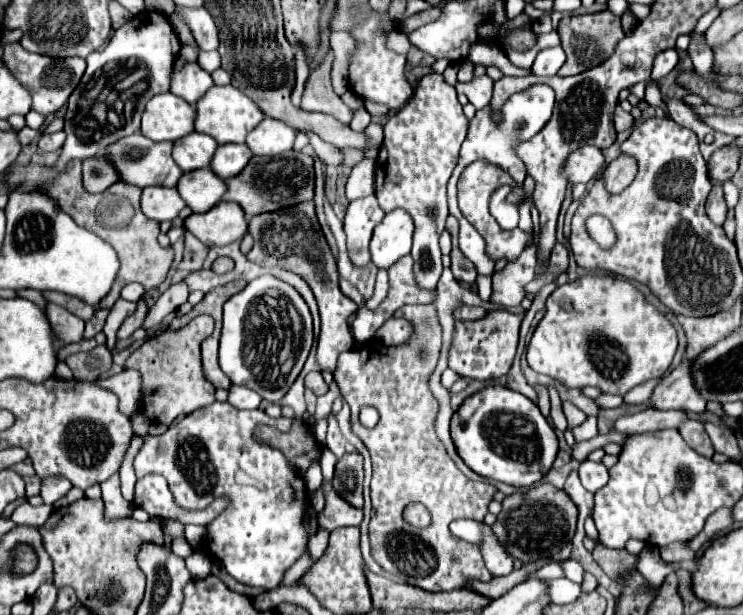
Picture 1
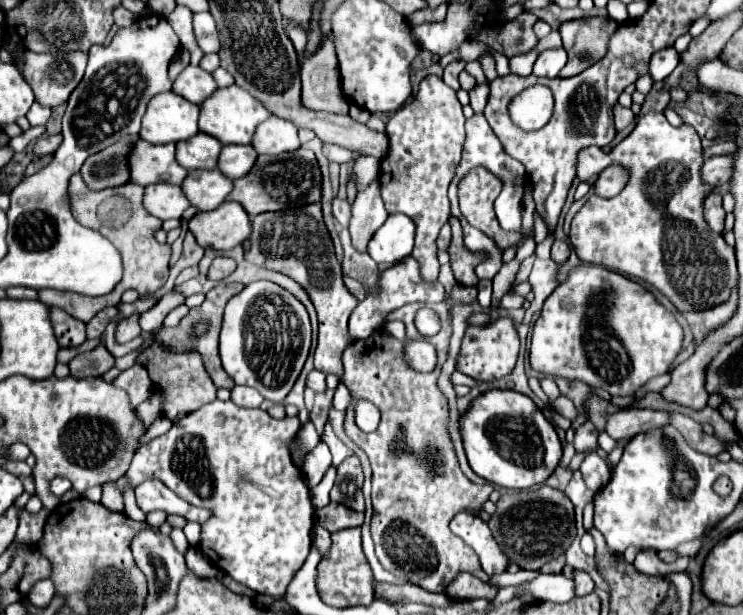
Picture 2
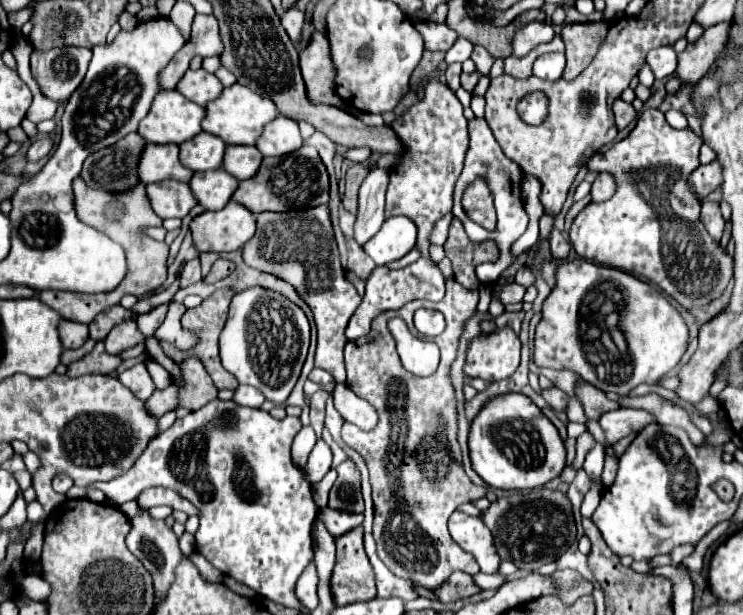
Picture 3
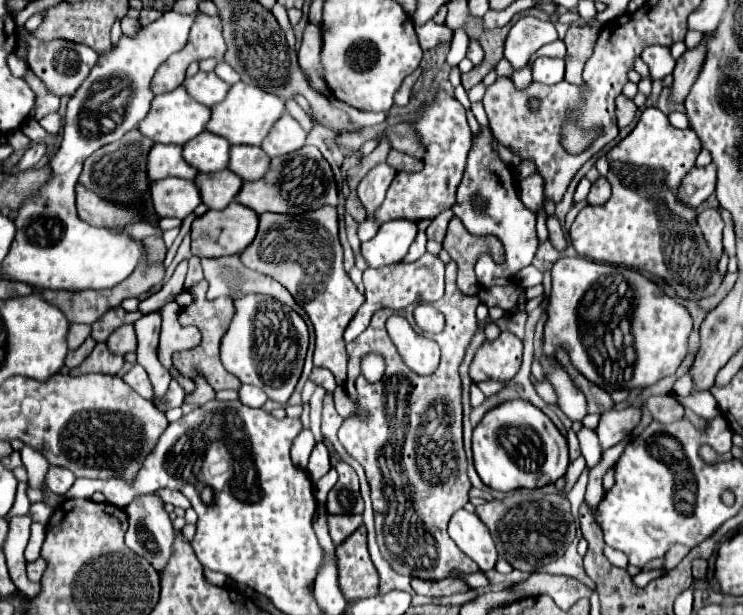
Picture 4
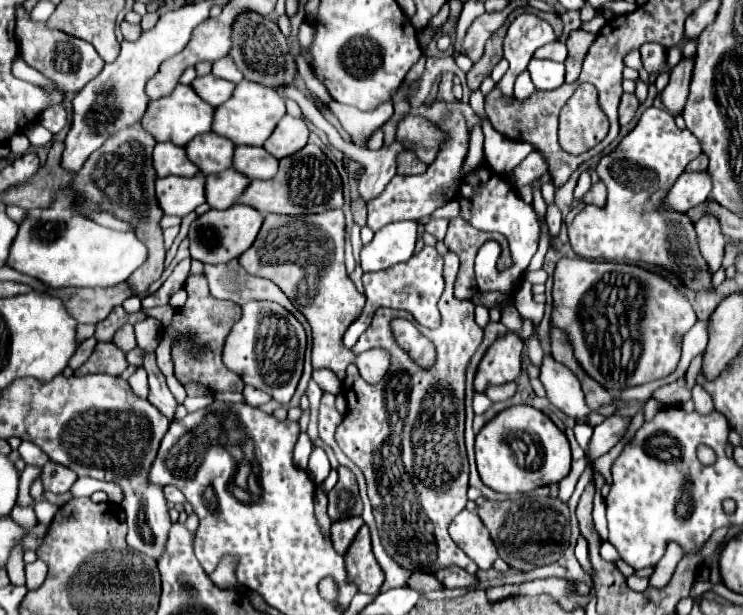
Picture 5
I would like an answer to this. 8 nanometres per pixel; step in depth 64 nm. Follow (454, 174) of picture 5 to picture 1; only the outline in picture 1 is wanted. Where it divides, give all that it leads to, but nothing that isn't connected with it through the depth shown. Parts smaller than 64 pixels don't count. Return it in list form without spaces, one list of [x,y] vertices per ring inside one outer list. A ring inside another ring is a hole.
[[[442,74],[424,76],[420,80],[418,88],[414,90],[412,98],[408,100],[408,104],[404,108],[400,108],[398,112],[394,112],[394,116],[390,116],[388,122],[384,124],[384,144],[380,146],[380,154],[376,158],[376,196],[378,196],[380,208],[384,208],[384,212],[402,208],[412,216],[415,230],[410,254],[414,259],[416,282],[422,288],[436,288],[438,278],[442,274],[438,238],[440,238],[440,232],[444,230],[444,224],[448,218],[446,184],[456,166],[458,152],[464,142],[466,130],[468,130],[468,120],[462,112],[462,104],[456,98],[456,90],[454,90],[454,86],[444,82]]]

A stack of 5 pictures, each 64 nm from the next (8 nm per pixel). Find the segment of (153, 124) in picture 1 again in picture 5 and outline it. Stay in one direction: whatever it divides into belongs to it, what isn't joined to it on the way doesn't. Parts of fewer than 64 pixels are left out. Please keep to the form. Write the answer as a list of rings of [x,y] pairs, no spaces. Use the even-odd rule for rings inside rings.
[[[178,84],[172,94],[160,98],[160,100],[150,100],[146,114],[142,118],[142,126],[156,138],[156,142],[172,142],[176,146],[186,146],[194,136],[206,134],[212,130],[214,122],[214,108],[204,102],[192,86],[182,86]]]

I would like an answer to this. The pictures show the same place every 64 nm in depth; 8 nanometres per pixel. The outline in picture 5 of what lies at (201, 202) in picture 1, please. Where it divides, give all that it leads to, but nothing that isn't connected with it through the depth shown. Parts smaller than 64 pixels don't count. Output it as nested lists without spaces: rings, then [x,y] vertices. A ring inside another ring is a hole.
[[[228,168],[228,172],[218,172],[216,176],[206,176],[206,180],[206,202],[214,210],[226,210],[234,206],[250,184],[250,178],[234,168]]]

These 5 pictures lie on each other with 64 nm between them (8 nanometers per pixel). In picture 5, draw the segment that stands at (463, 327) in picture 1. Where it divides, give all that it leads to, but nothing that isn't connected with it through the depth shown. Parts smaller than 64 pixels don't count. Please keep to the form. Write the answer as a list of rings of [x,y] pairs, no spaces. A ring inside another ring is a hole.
[[[508,332],[506,336],[500,336],[488,348],[486,356],[478,366],[476,380],[474,380],[476,392],[486,392],[488,386],[500,386],[516,380],[516,376],[522,370],[520,368],[522,348],[524,344],[516,334]]]

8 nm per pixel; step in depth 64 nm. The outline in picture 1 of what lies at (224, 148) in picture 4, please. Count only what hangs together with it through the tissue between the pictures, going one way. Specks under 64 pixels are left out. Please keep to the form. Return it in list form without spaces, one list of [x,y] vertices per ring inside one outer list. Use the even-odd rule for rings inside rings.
[[[192,132],[192,136],[186,136],[184,140],[176,140],[172,156],[184,172],[190,172],[198,168],[210,168],[216,148],[218,142],[212,136]]]

